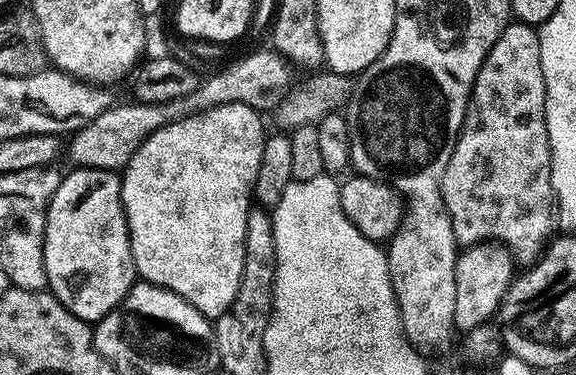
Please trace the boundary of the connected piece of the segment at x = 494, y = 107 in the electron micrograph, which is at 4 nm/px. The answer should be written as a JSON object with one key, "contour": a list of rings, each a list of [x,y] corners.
{"contour":[[[519,20],[509,21],[508,27],[498,36],[494,48],[486,56],[482,68],[476,77],[476,83],[472,86],[472,112],[475,118],[476,130],[465,128],[460,131],[460,138],[456,141],[454,152],[450,156],[450,164],[446,164],[446,172],[440,181],[440,194],[444,198],[444,207],[454,228],[454,236],[461,247],[475,246],[477,242],[498,242],[508,247],[512,257],[517,263],[532,262],[541,257],[553,237],[554,227],[557,225],[556,203],[552,192],[552,157],[550,156],[550,140],[546,128],[546,80],[542,76],[542,56],[540,55],[540,36],[535,25]]]}

